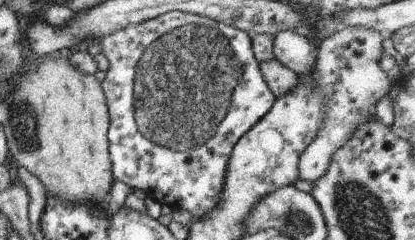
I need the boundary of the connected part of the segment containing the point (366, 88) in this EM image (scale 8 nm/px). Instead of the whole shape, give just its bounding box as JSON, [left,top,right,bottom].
[298,26,391,184]

